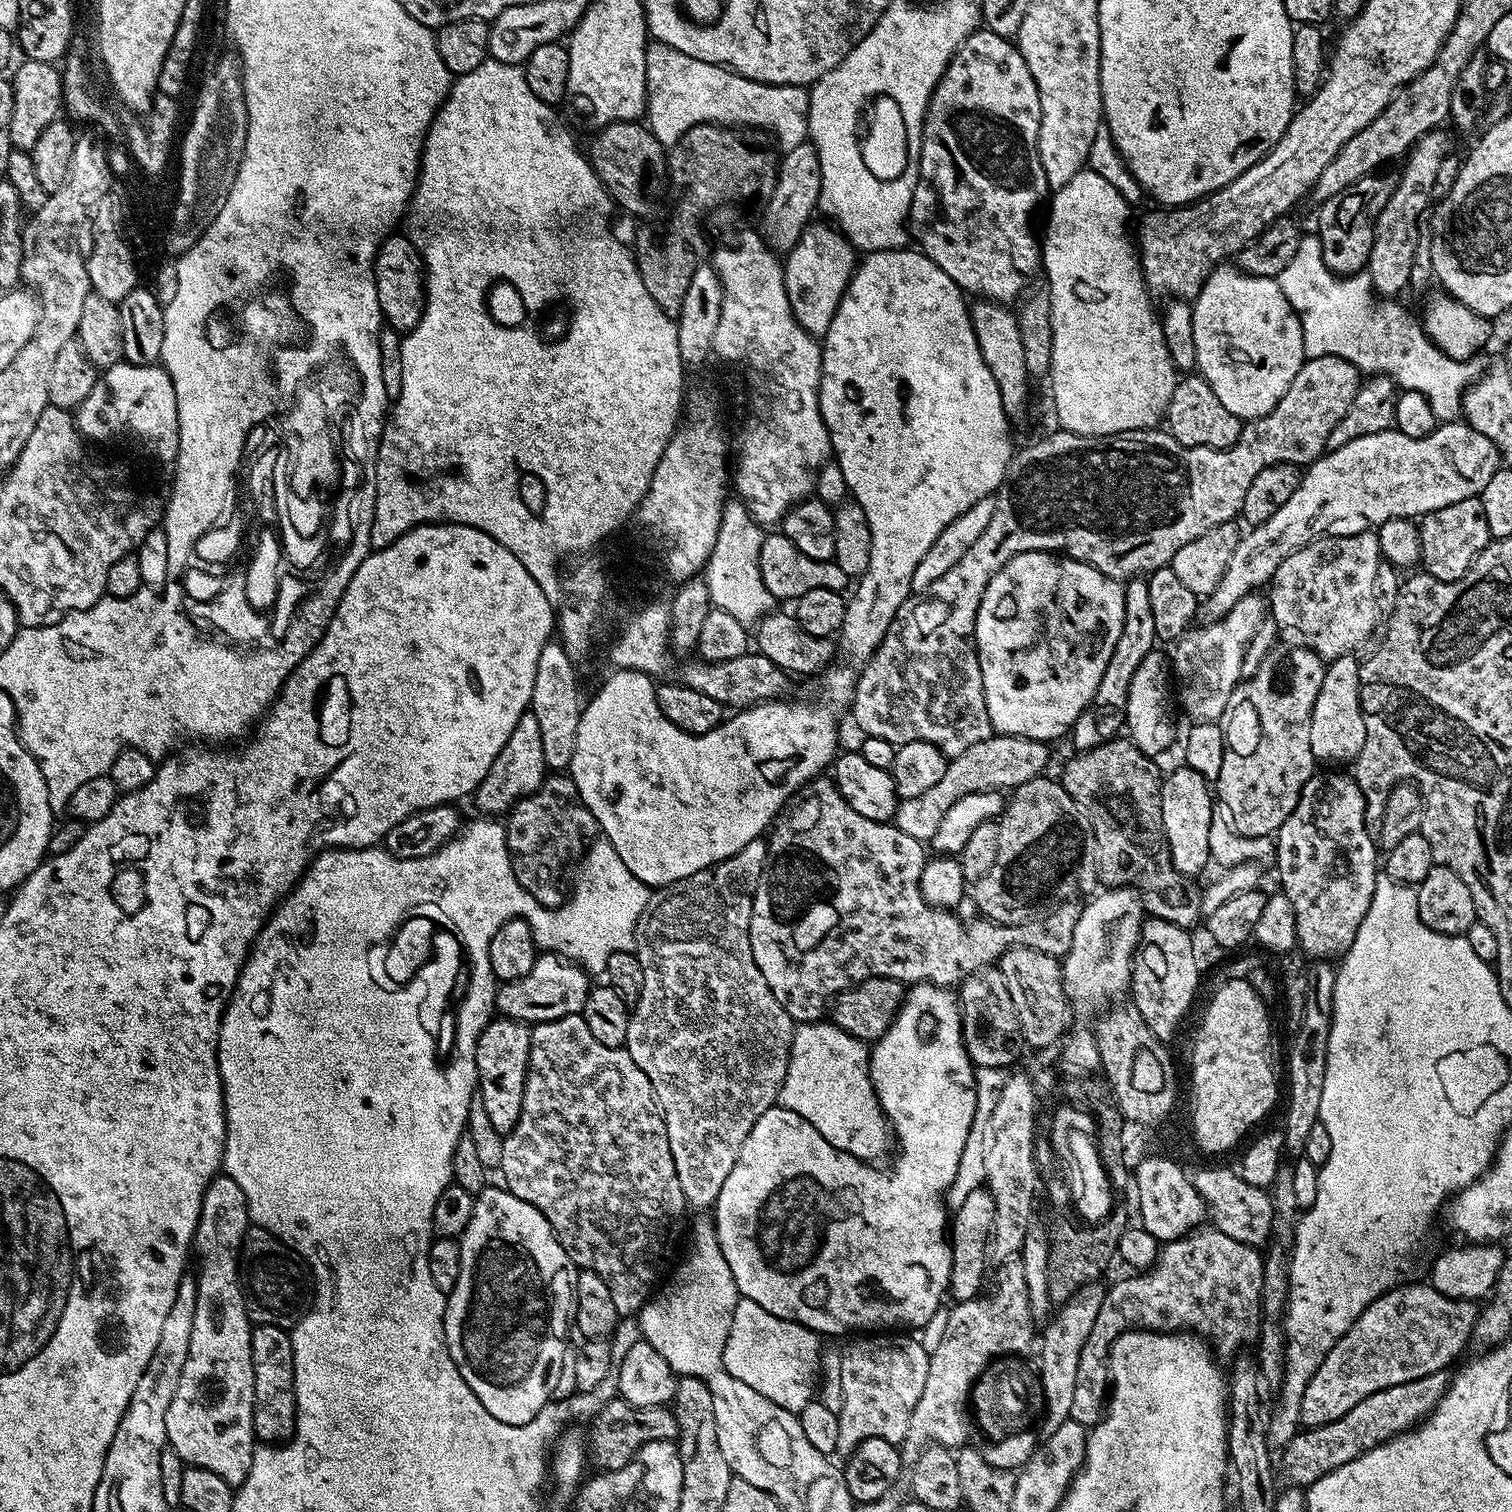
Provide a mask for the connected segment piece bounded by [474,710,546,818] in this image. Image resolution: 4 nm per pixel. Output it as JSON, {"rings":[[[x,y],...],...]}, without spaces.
{"rings":[[[526,711],[522,718],[518,718],[518,726],[514,726],[514,734],[506,738],[506,746],[494,758],[486,778],[476,788],[474,801],[481,808],[481,813],[489,817],[499,817],[512,811],[513,806],[522,798],[534,794],[546,779],[546,765],[542,754],[542,730],[538,730],[538,718],[534,718],[532,711]]]}

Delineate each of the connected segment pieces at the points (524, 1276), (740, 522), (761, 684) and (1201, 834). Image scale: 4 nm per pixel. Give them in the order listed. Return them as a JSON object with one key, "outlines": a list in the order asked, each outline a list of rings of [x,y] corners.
{"outlines":[[[[486,1186],[481,1192],[475,1193],[470,1222],[466,1226],[463,1236],[459,1237],[460,1273],[454,1290],[447,1293],[446,1296],[444,1341],[448,1347],[450,1358],[454,1358],[454,1366],[458,1366],[458,1374],[462,1374],[466,1386],[470,1386],[470,1390],[474,1390],[474,1394],[478,1394],[478,1402],[482,1402],[482,1406],[486,1406],[486,1410],[490,1414],[494,1414],[494,1418],[498,1418],[498,1422],[525,1424],[533,1420],[538,1414],[538,1410],[542,1410],[542,1406],[546,1406],[553,1399],[559,1375],[562,1374],[563,1352],[566,1349],[564,1339],[568,1336],[568,1328],[570,1332],[570,1317],[574,1312],[574,1265],[566,1254],[566,1250],[562,1250],[556,1235],[552,1233],[550,1222],[546,1222],[546,1218],[538,1209],[530,1206],[530,1202],[522,1202],[522,1198],[518,1198],[503,1186],[492,1187]]],[[[743,503],[725,504],[722,522],[718,526],[718,542],[714,542],[708,566],[702,573],[712,601],[718,602],[718,607],[726,610],[726,614],[734,614],[734,618],[745,626],[755,625],[774,608],[774,597],[770,590],[766,590],[760,569],[760,551],[765,535],[765,529],[756,523]]],[[[745,654],[717,664],[695,663],[688,664],[681,670],[679,683],[690,686],[690,690],[698,690],[701,694],[710,694],[714,702],[724,705],[728,710],[751,708],[754,704],[763,704],[765,700],[781,699],[787,693],[784,691],[788,688],[789,673],[770,662],[770,658],[759,654]]],[[[1179,766],[1167,773],[1160,786],[1160,805],[1162,806],[1162,826],[1168,839],[1168,849],[1172,855],[1172,864],[1186,878],[1193,878],[1210,864],[1210,822],[1214,792],[1209,781],[1198,774],[1198,770]]]]}

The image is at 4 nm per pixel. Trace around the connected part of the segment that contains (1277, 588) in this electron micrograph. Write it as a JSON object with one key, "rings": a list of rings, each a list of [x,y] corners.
{"rings":[[[1352,532],[1349,536],[1332,536],[1336,534],[1325,534],[1318,540],[1312,540],[1306,546],[1302,546],[1302,550],[1298,550],[1294,554],[1290,554],[1290,558],[1286,558],[1286,562],[1282,562],[1282,566],[1278,566],[1278,570],[1272,576],[1270,581],[1270,589],[1272,593],[1267,593],[1266,600],[1270,605],[1271,619],[1276,621],[1277,629],[1288,632],[1293,632],[1297,636],[1299,643],[1305,648],[1310,648],[1312,651],[1320,655],[1321,660],[1325,662],[1338,659],[1340,655],[1355,653],[1357,649],[1363,645],[1371,632],[1377,631],[1378,617],[1376,615],[1376,579],[1378,578],[1378,566],[1382,563],[1380,553],[1379,538],[1377,533],[1371,532]]]}

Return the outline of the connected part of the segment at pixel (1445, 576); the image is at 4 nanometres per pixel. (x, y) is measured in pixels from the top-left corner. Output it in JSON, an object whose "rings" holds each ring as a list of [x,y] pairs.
{"rings":[[[1477,497],[1466,498],[1454,505],[1443,506],[1429,512],[1418,524],[1421,542],[1419,563],[1427,575],[1438,578],[1442,582],[1454,582],[1470,570],[1472,560],[1477,552],[1489,544],[1488,527],[1486,526],[1486,510],[1482,510],[1482,502]]]}

